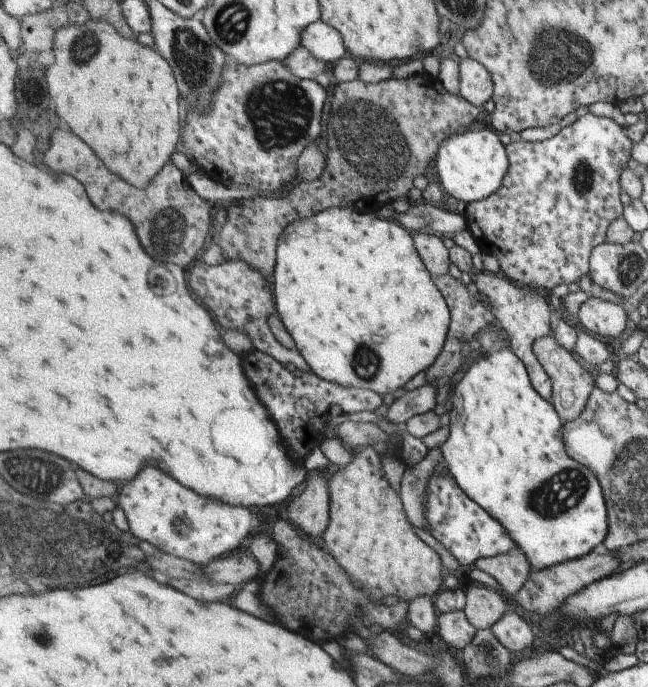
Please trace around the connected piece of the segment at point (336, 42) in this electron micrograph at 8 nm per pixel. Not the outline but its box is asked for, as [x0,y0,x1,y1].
[301,21,347,64]

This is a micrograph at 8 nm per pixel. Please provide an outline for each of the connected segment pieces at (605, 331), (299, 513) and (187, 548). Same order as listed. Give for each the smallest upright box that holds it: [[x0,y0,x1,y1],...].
[[577,296,628,339],[287,470,331,537],[118,466,257,566]]

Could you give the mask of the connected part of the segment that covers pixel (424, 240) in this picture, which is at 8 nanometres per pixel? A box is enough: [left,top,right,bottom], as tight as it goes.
[412,232,450,277]

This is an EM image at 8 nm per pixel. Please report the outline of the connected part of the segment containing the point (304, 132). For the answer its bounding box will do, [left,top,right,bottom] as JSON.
[177,61,327,191]

